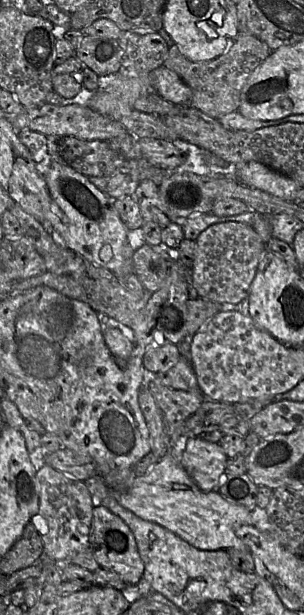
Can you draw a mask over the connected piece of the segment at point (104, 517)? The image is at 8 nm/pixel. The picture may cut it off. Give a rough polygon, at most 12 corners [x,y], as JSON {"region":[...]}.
{"region":[[108,508],[93,510],[90,550],[128,586],[144,574],[135,537]]}

